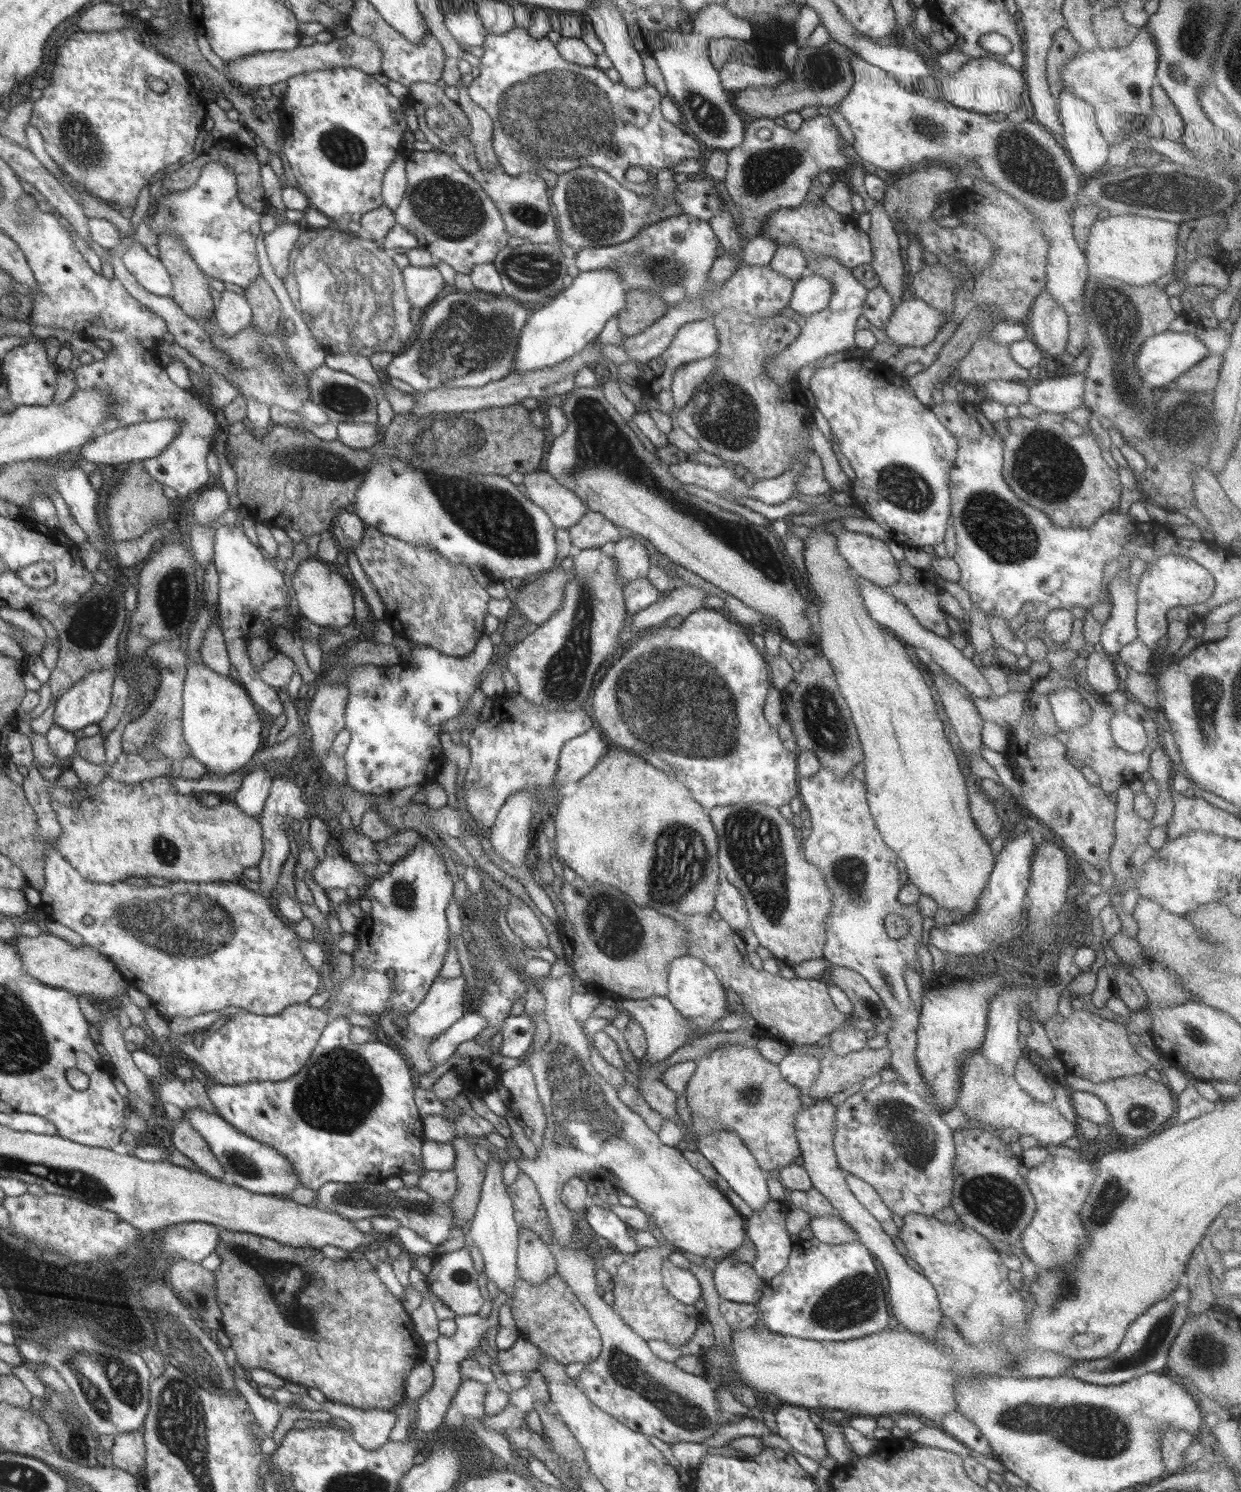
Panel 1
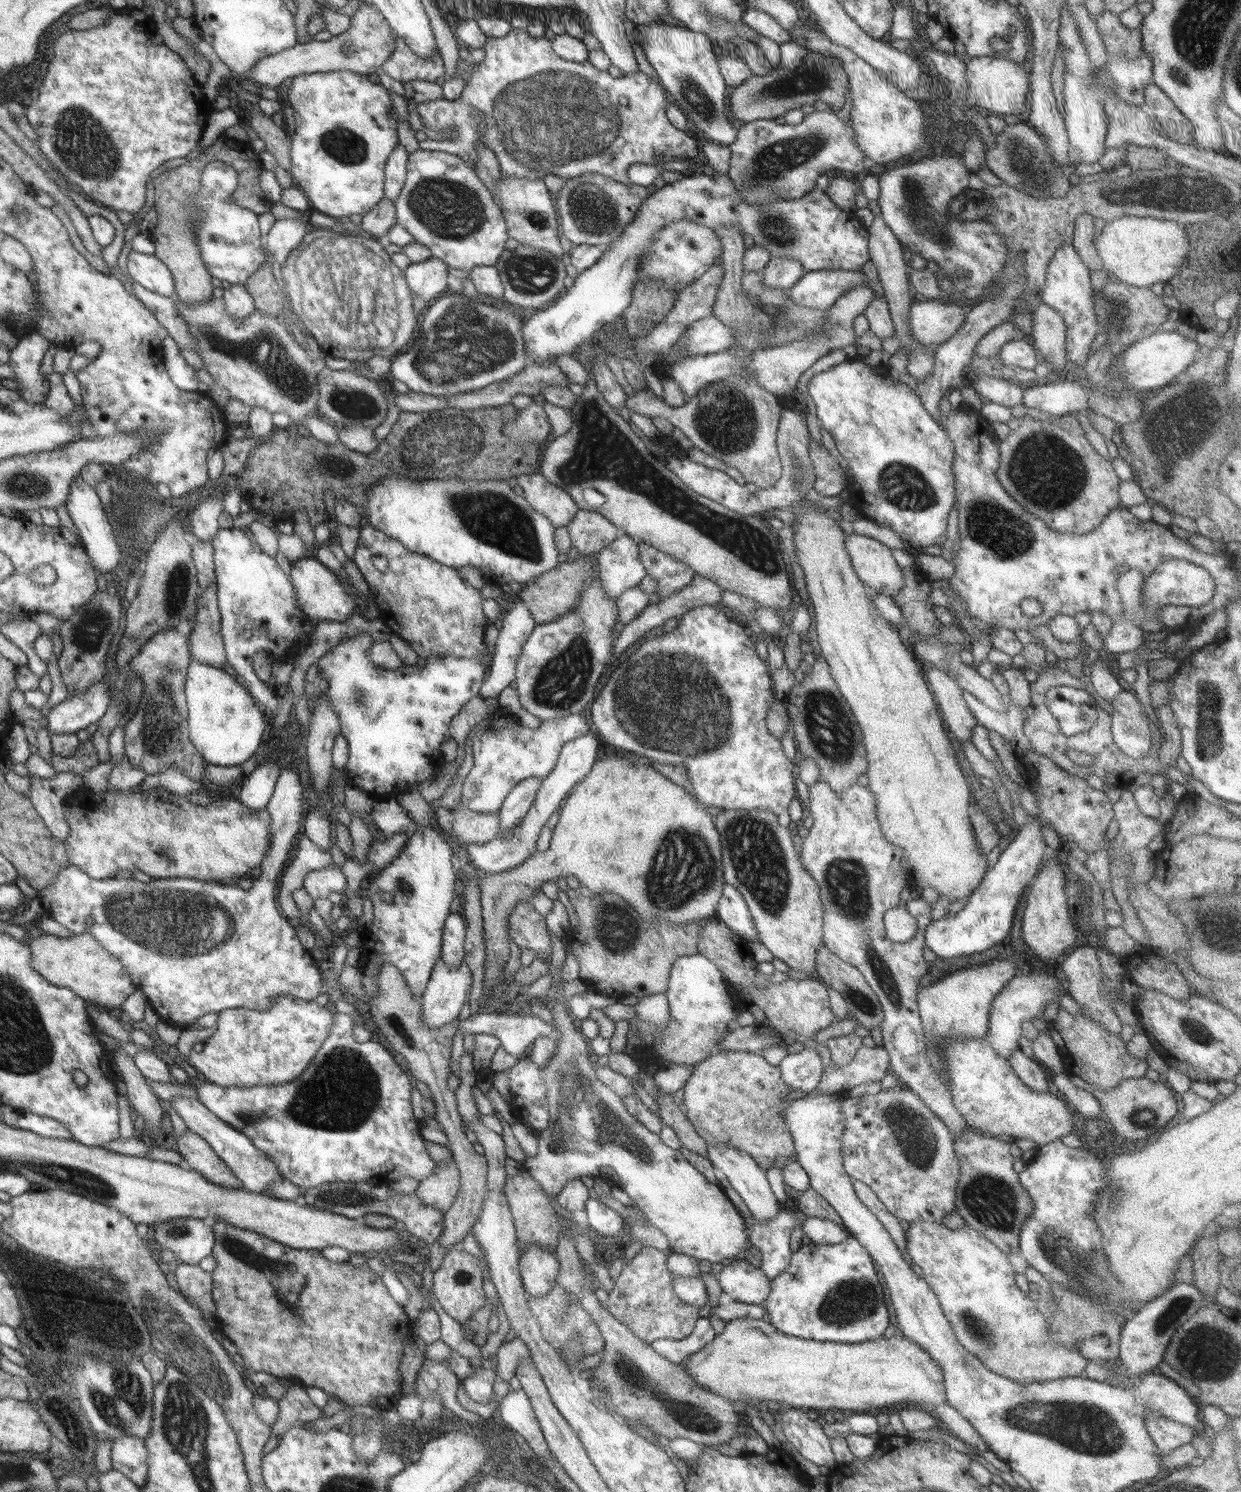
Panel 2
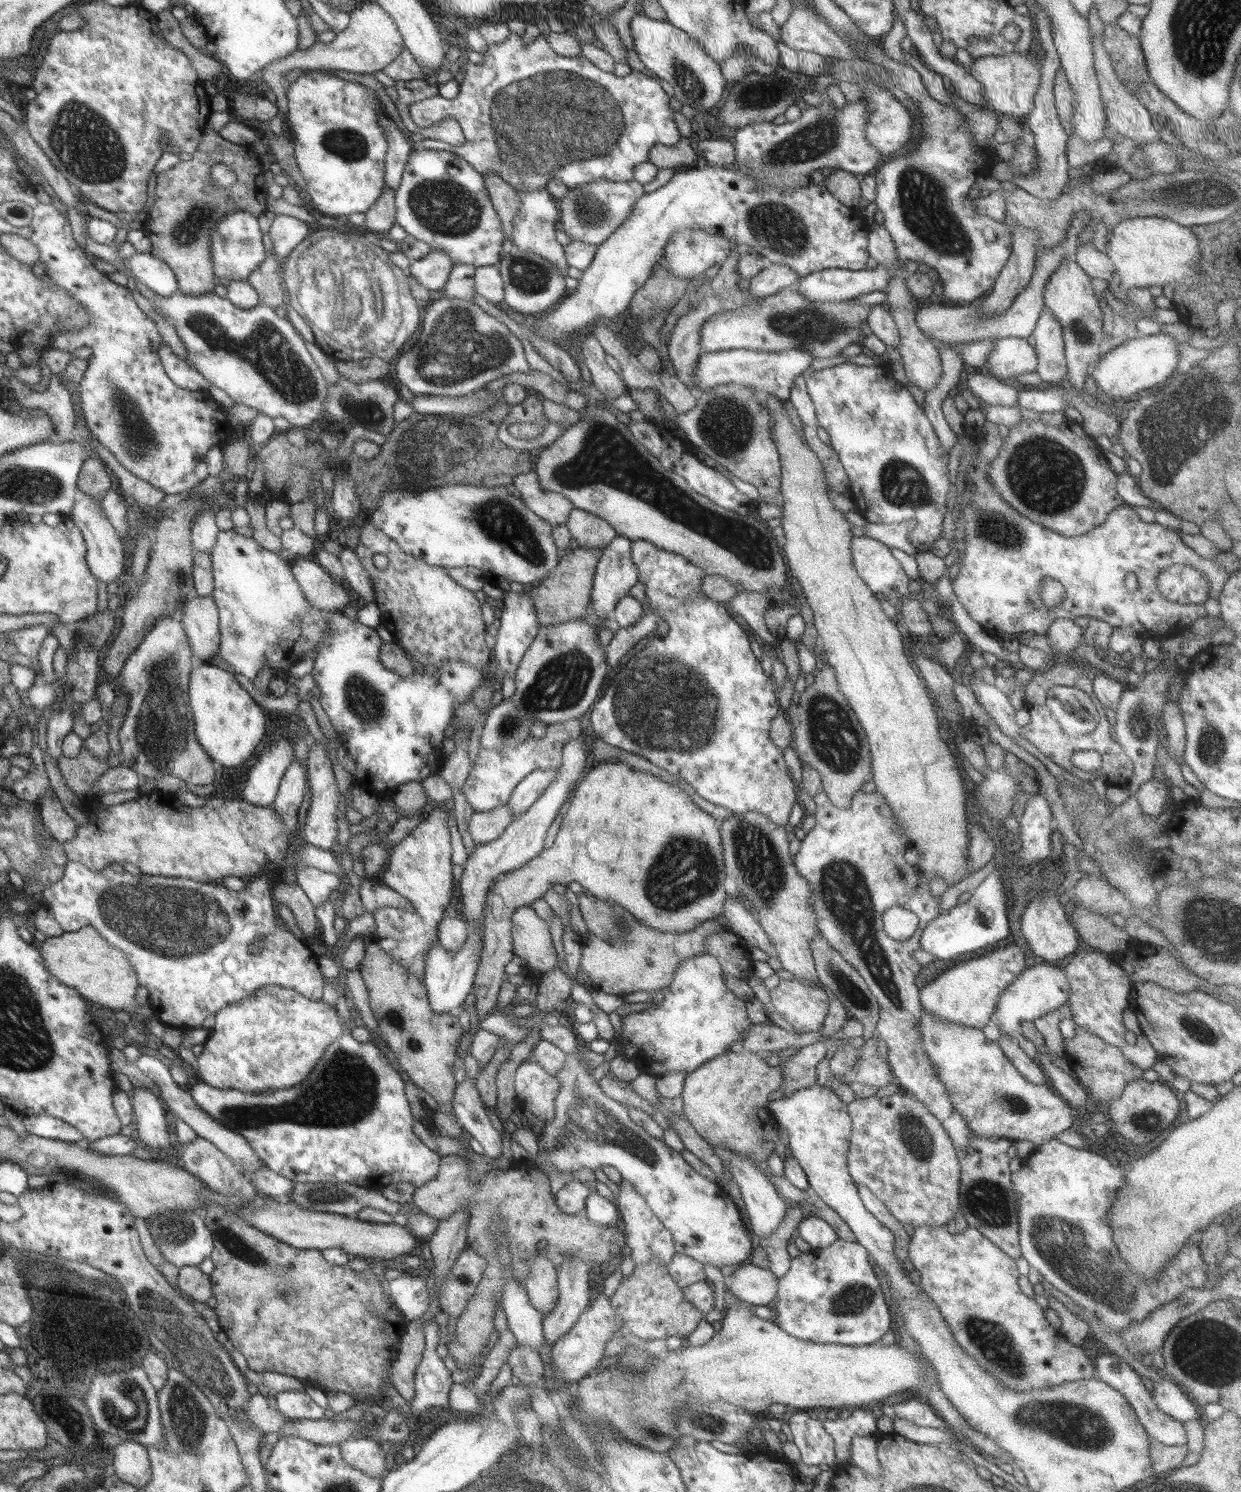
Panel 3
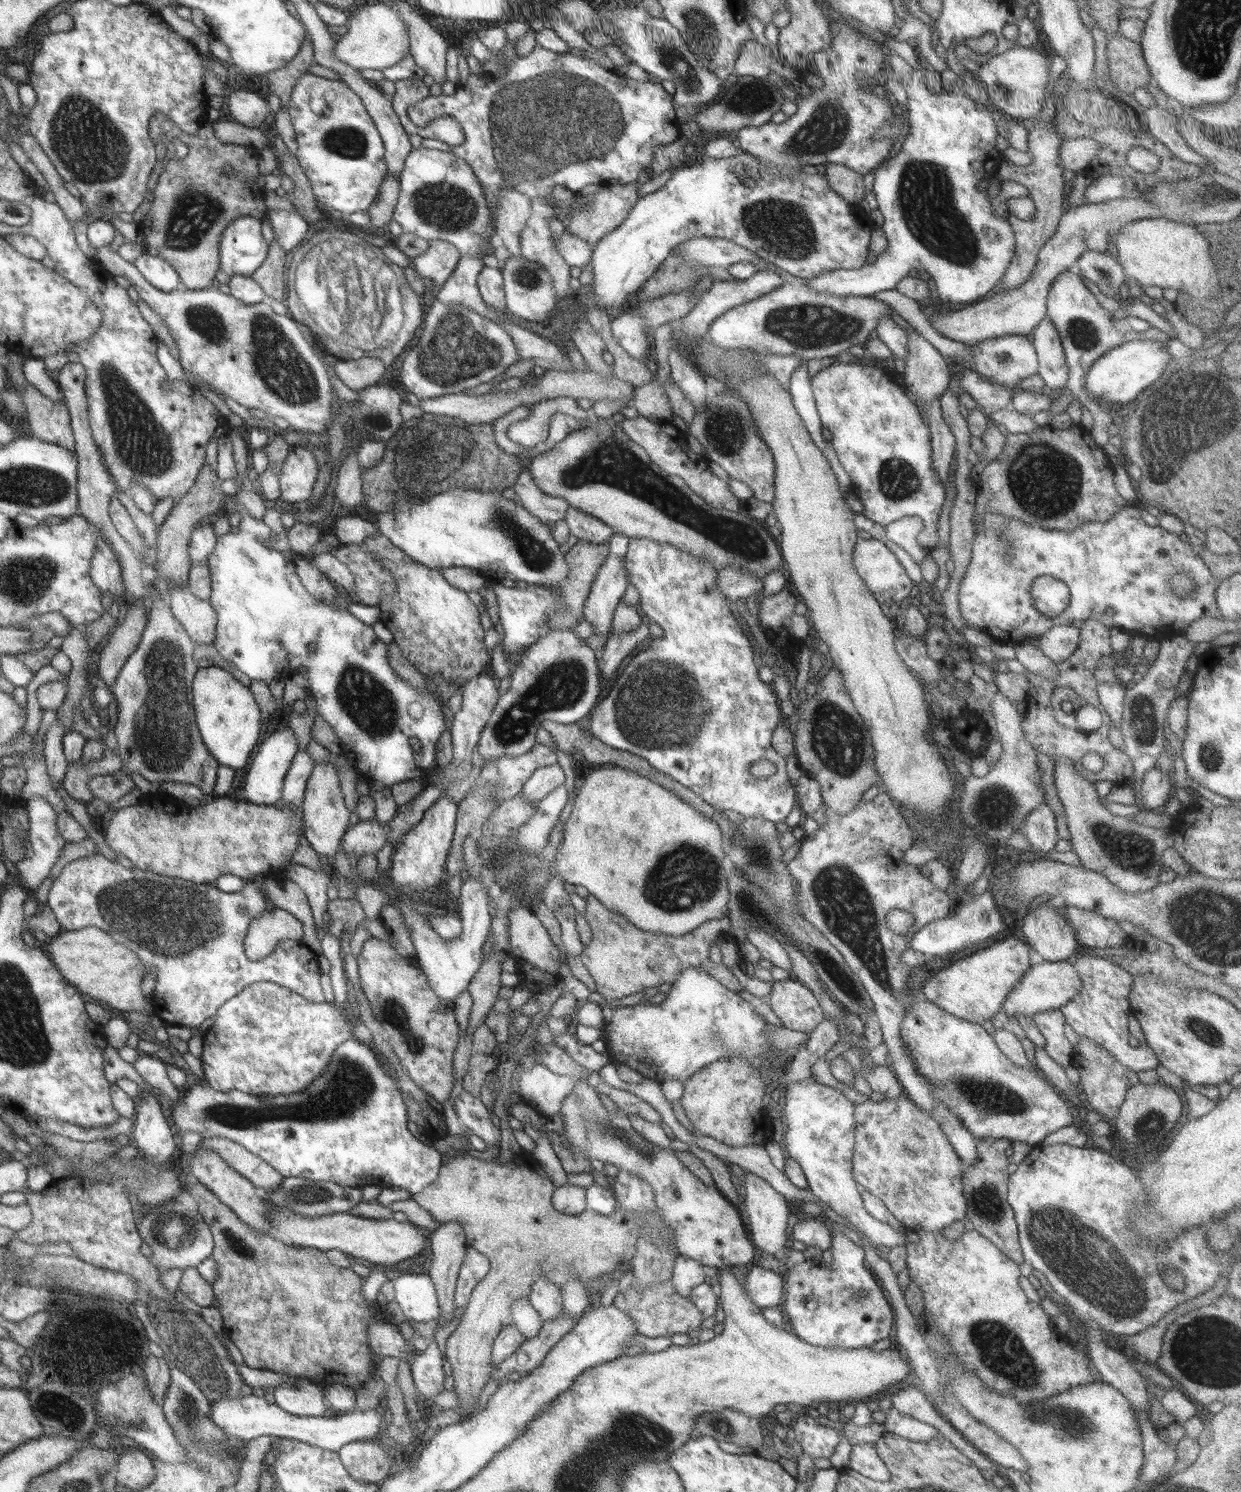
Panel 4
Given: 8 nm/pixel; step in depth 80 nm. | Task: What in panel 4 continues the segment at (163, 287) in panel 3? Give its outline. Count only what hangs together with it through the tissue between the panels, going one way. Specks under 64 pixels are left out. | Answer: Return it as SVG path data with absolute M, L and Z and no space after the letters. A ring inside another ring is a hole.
M145 252L133 263L144 275L144 278L147 278L152 286L158 287L160 290L170 292L186 287L179 271L167 259L160 258L159 255L151 255Z

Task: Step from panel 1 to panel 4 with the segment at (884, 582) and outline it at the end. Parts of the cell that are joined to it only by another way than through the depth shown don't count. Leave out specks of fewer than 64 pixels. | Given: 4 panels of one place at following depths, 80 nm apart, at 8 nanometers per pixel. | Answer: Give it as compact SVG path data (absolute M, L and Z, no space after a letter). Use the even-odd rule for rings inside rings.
M859 538L853 554L853 564L858 575L862 577L870 592L881 605L895 607L905 599L915 599L913 580L908 577L898 558L884 545L884 542L874 538Z

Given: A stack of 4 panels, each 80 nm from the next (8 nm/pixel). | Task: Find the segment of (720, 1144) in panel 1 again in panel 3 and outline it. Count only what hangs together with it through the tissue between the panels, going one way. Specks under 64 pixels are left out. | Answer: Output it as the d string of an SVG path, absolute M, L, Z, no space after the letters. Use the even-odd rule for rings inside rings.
M740 1155L727 1160L727 1158L719 1158L734 1175L733 1181L738 1184L741 1195L744 1200L744 1206L746 1206L746 1212L748 1212L748 1218L750 1218L750 1230L756 1238L765 1238L773 1232L777 1231L781 1221L786 1216L788 1206L790 1205L783 1197L778 1194L772 1182L754 1163L754 1159Z

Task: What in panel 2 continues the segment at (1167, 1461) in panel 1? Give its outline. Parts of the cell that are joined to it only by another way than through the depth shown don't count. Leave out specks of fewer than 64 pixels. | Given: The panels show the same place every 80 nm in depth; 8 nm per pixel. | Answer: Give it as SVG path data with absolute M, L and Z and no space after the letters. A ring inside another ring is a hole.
M1158 1412L1146 1414L1144 1425L1146 1425L1146 1431L1149 1432L1152 1440L1157 1444L1159 1454L1164 1454L1164 1456L1168 1456L1172 1450L1182 1447L1183 1444L1190 1443L1193 1432L1196 1431L1180 1422L1162 1418Z

